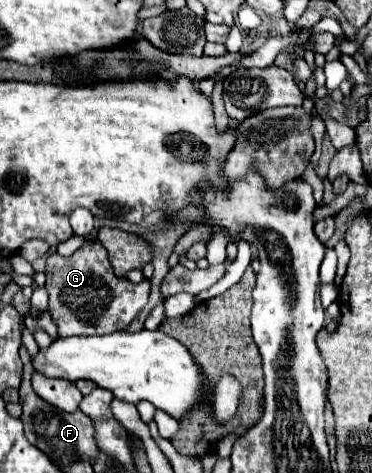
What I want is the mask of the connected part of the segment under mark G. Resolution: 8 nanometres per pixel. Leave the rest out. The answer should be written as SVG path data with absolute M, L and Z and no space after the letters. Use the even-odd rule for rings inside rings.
M100 241L86 243L70 257L60 257L58 253L46 259L46 289L50 293L50 315L58 325L60 337L70 335L104 335L114 331L124 331L126 325L138 315L146 305L150 293L150 279L140 285L128 279L118 279L110 267L106 249Z

